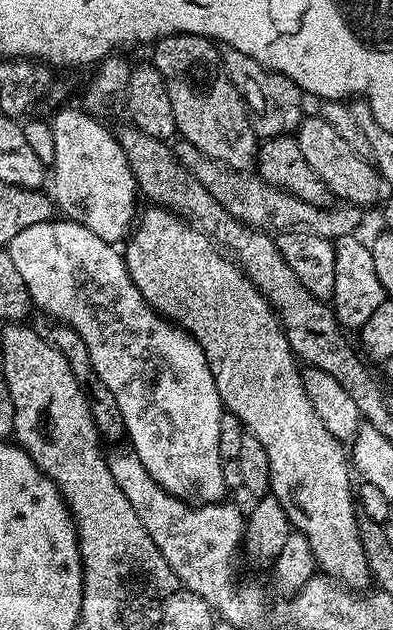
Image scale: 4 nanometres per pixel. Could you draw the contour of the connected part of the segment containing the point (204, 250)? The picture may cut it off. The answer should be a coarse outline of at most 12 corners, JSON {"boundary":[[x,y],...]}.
{"boundary":[[161,206],[125,242],[205,352],[270,493],[348,588],[371,573],[348,451],[267,295]]}

